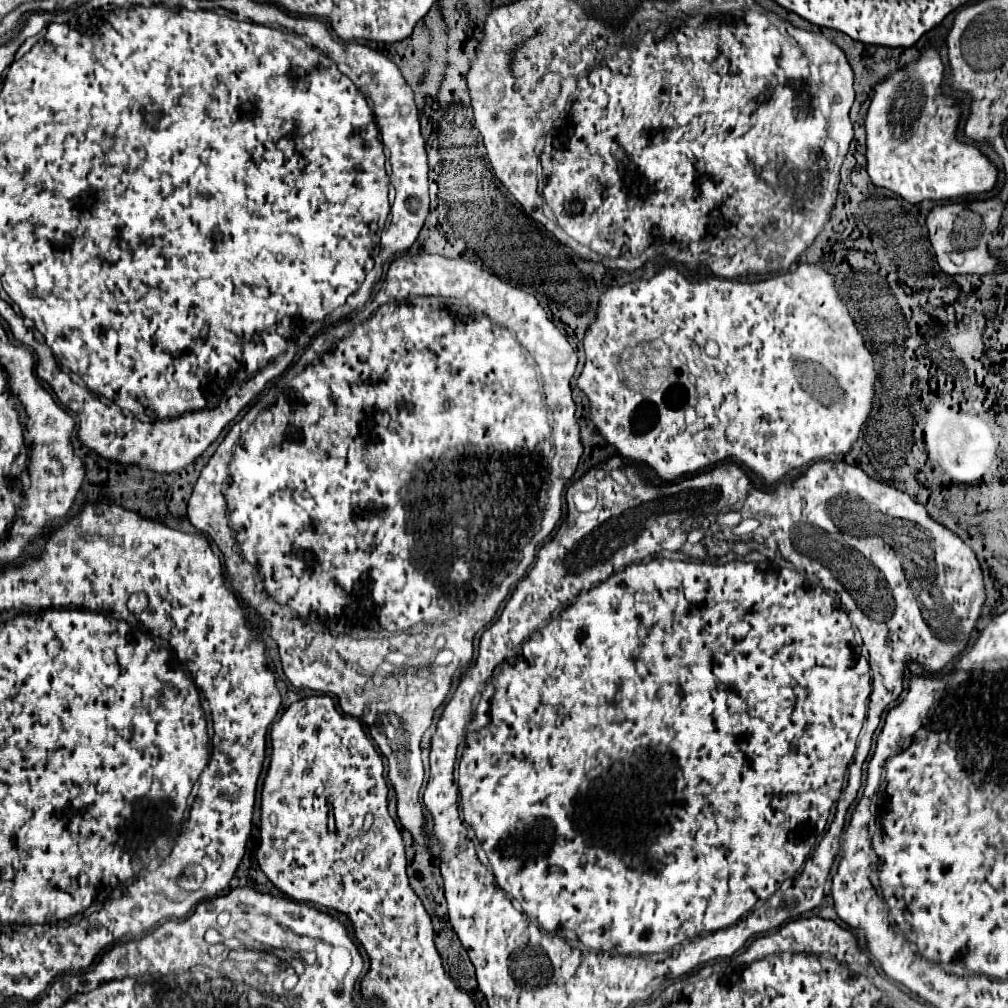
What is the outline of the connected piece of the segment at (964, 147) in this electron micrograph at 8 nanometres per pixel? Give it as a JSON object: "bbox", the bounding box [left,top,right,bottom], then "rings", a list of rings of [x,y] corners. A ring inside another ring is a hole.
{"bbox":[865,49,997,203],"rings":[[[935,49],[925,51],[925,55],[909,65],[899,69],[893,77],[875,87],[875,97],[865,117],[867,129],[867,173],[871,181],[879,187],[887,187],[899,193],[909,203],[921,203],[923,199],[955,199],[971,193],[987,193],[997,181],[997,169],[989,163],[975,145],[961,143],[955,137],[959,107],[953,99],[941,95],[943,63]]]}

